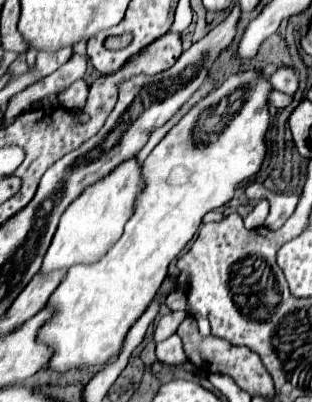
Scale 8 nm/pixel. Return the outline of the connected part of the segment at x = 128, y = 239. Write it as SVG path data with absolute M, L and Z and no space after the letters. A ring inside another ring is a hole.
M259 71L227 77L223 85L195 103L149 153L143 161L143 189L119 241L95 265L69 269L47 301L53 315L37 333L37 341L53 349L47 371L67 373L71 369L103 367L117 359L129 329L153 301L169 263L193 239L203 215L225 205L235 187L259 171L265 157L269 91L271 85ZM199 121L205 125L201 131L211 131L203 147L195 147L191 139ZM219 151L229 151L229 155L219 155Z

